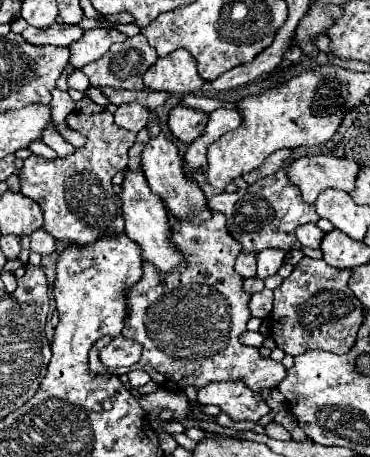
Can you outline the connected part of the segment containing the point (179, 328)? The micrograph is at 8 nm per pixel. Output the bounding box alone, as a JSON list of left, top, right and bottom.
[122,211,286,391]

